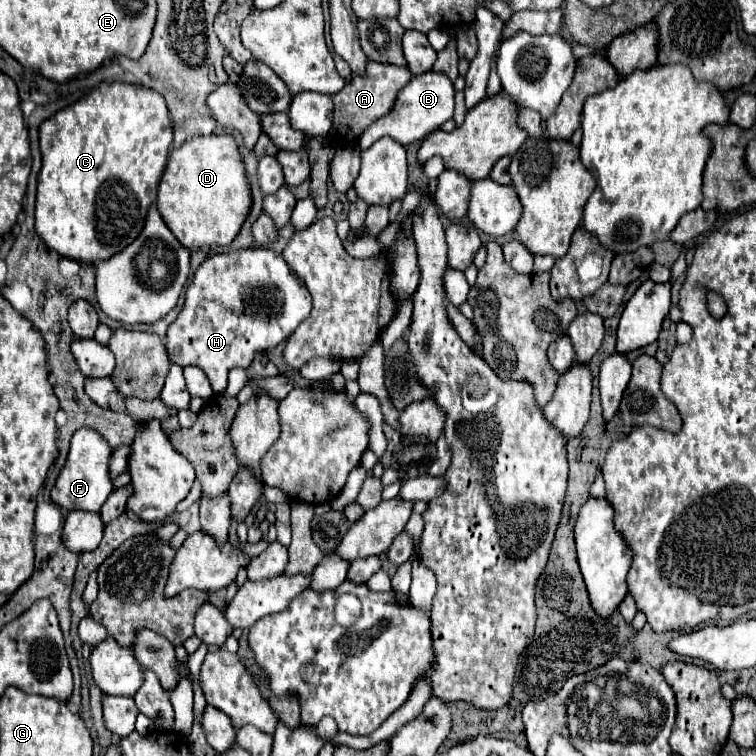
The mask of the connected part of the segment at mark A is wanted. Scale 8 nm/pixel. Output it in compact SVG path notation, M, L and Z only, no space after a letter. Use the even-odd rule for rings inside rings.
M375 61L367 63L367 75L365 77L357 77L353 75L345 87L333 95L333 103L335 103L335 125L333 129L343 129L347 127L347 145L357 143L359 135L363 133L363 129L367 129L373 121L377 121L377 117L383 117L385 113L389 113L389 109L393 107L393 101L399 93L399 89L403 89L409 79L413 75L409 73L407 67L397 67L397 65L381 65Z

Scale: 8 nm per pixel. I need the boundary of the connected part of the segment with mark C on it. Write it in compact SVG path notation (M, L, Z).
M123 81L101 83L81 101L43 121L39 131L43 157L35 207L35 229L39 237L61 257L87 265L121 253L143 231L147 209L157 199L159 179L173 141L173 125L165 99L157 91L139 85Z

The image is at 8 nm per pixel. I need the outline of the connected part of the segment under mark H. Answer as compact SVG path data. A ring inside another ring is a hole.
M249 247L249 249L241 249L241 251L217 253L217 255L207 257L207 259L201 263L201 267L195 271L195 277L193 277L191 285L187 287L183 311L179 313L179 317L177 317L177 319L169 325L169 329L167 329L167 353L169 353L171 361L173 361L175 365L179 365L179 367L193 365L193 367L203 369L205 375L207 375L209 381L211 381L213 391L215 391L215 393L223 393L225 387L227 387L227 375L229 375L229 371L231 371L233 367L243 367L243 369L247 369L247 367L253 363L255 353L263 353L263 351L267 351L267 349L277 347L279 343L283 343L283 341L297 329L297 325L309 317L309 313L311 313L311 293L309 293L309 289L305 289L305 283L303 283L301 279L297 279L297 277L291 273L289 265L285 265L285 261L281 261L281 255L273 253L273 251L267 249L267 247ZM259 291L263 293L261 299L257 299L257 293L259 293ZM269 299L271 299L271 317L265 313L267 307L269 307Z

